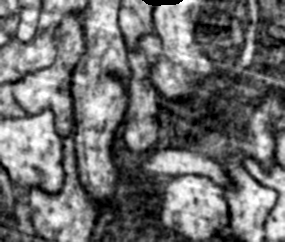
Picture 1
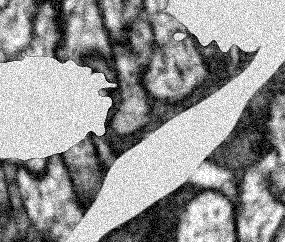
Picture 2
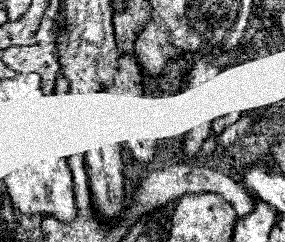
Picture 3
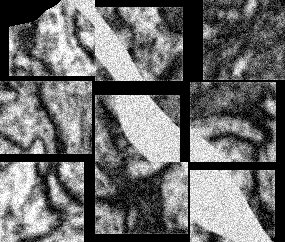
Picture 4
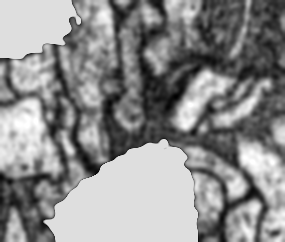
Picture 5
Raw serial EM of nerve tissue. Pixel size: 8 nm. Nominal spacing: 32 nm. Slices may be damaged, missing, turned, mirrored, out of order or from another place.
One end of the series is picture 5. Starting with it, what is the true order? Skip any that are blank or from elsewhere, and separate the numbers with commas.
5, 3, 4, 1, 2

